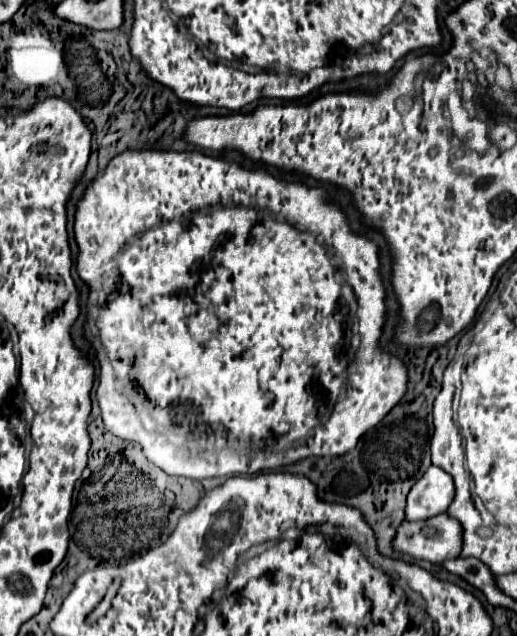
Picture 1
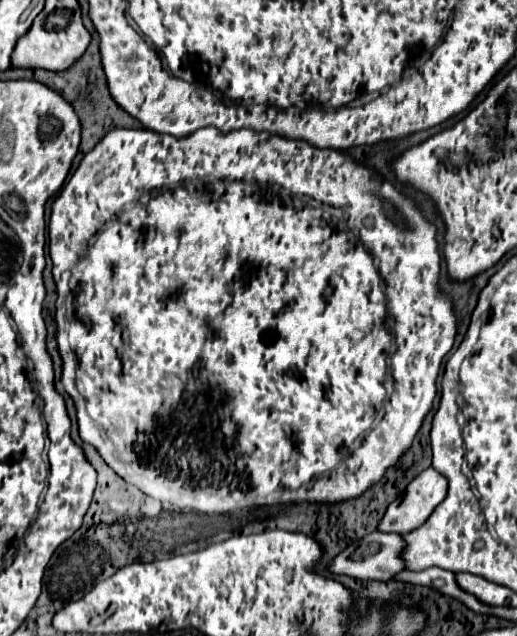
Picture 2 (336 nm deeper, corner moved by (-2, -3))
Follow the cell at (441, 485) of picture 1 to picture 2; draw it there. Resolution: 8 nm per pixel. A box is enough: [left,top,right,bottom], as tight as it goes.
[380,468,448,534]

